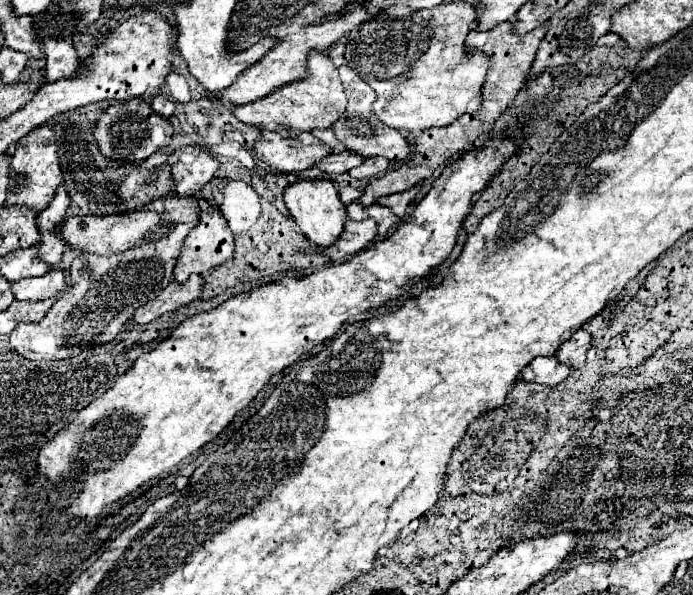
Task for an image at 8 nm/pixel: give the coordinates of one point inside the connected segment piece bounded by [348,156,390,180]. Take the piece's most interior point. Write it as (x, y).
(371, 167)

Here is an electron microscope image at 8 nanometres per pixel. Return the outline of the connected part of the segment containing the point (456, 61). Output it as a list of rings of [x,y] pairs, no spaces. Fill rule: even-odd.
[[[448,2],[406,18],[376,18],[346,38],[346,64],[376,90],[372,112],[386,126],[422,132],[478,110],[486,56],[466,54],[464,40],[472,20],[472,4]]]

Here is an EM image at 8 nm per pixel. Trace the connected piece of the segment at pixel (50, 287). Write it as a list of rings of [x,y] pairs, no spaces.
[[[48,272],[40,278],[26,278],[20,282],[14,282],[10,286],[12,294],[16,300],[26,300],[26,302],[38,302],[38,300],[46,300],[52,298],[56,294],[60,294],[64,288],[68,288],[64,272]]]

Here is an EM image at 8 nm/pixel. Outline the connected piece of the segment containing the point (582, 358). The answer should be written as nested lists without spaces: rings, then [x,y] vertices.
[[[578,330],[574,332],[574,336],[570,340],[566,340],[558,352],[556,352],[556,358],[562,360],[564,364],[570,364],[572,368],[582,368],[584,362],[586,362],[586,352],[590,348],[590,334],[586,330]]]

